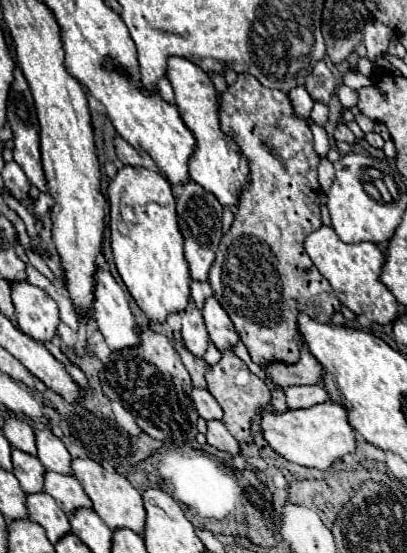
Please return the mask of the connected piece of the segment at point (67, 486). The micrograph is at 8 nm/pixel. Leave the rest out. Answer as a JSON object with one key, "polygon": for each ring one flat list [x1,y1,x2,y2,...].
{"polygon":[[45,471,43,479,45,479,43,491,49,493,65,513,71,513,79,507,91,507,89,497,85,495,83,487,79,485,79,481,73,475]]}

